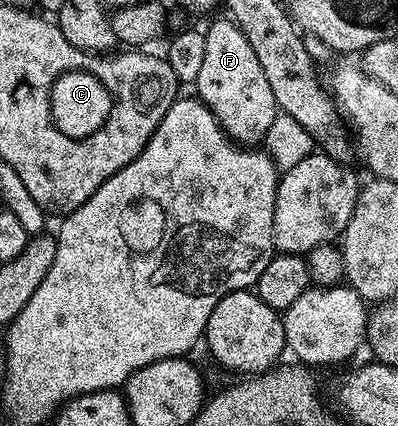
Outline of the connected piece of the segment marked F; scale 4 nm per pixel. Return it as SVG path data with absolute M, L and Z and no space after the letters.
M231 18L216 19L205 28L200 68L194 86L197 98L212 111L225 133L244 147L261 144L278 114L278 106L254 49Z

